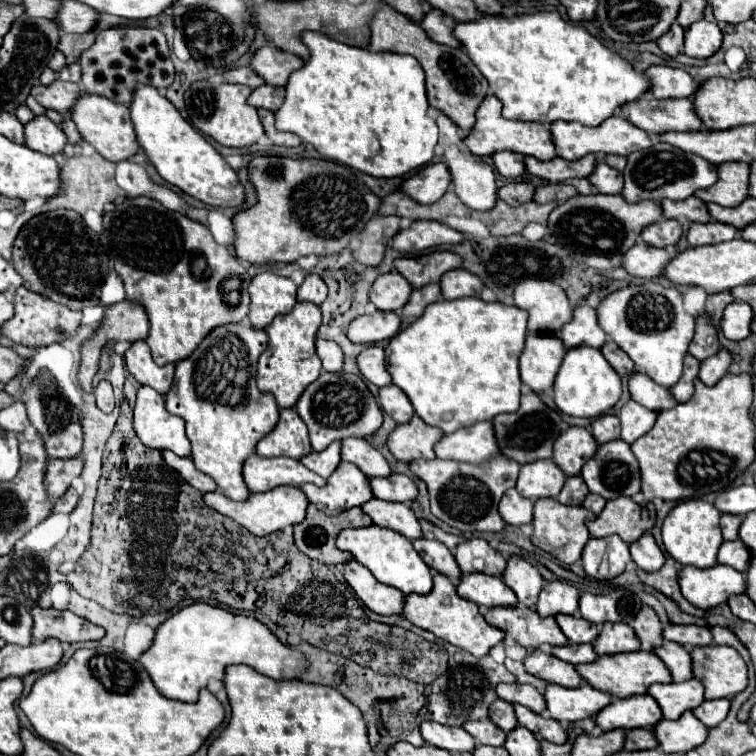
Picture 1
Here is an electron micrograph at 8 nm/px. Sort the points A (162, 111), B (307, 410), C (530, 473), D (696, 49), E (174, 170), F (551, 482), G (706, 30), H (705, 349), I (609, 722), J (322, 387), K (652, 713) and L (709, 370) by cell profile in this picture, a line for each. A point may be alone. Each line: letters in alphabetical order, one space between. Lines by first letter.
A E
B J
C F
D G
H
I K
L

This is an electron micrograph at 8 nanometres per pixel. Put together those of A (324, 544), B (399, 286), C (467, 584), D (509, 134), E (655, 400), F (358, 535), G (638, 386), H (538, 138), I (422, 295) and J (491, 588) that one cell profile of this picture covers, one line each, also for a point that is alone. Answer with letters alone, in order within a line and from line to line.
A
B
C J
D H
E G
F
I

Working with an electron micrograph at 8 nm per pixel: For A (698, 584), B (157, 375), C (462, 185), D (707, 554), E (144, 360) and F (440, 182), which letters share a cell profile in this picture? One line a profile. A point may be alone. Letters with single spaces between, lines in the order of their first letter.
A
B E
C
D
F

